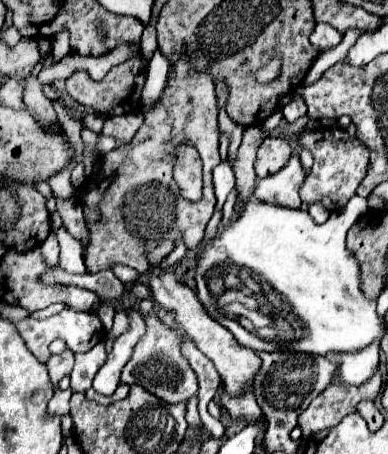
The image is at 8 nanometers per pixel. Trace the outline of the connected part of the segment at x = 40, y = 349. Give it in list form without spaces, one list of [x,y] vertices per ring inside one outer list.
[[[61,311],[43,321],[27,317],[17,323],[17,331],[23,337],[27,349],[41,363],[47,363],[47,359],[51,357],[47,347],[55,339],[65,339],[73,353],[87,353],[97,333],[97,315],[79,311]]]

